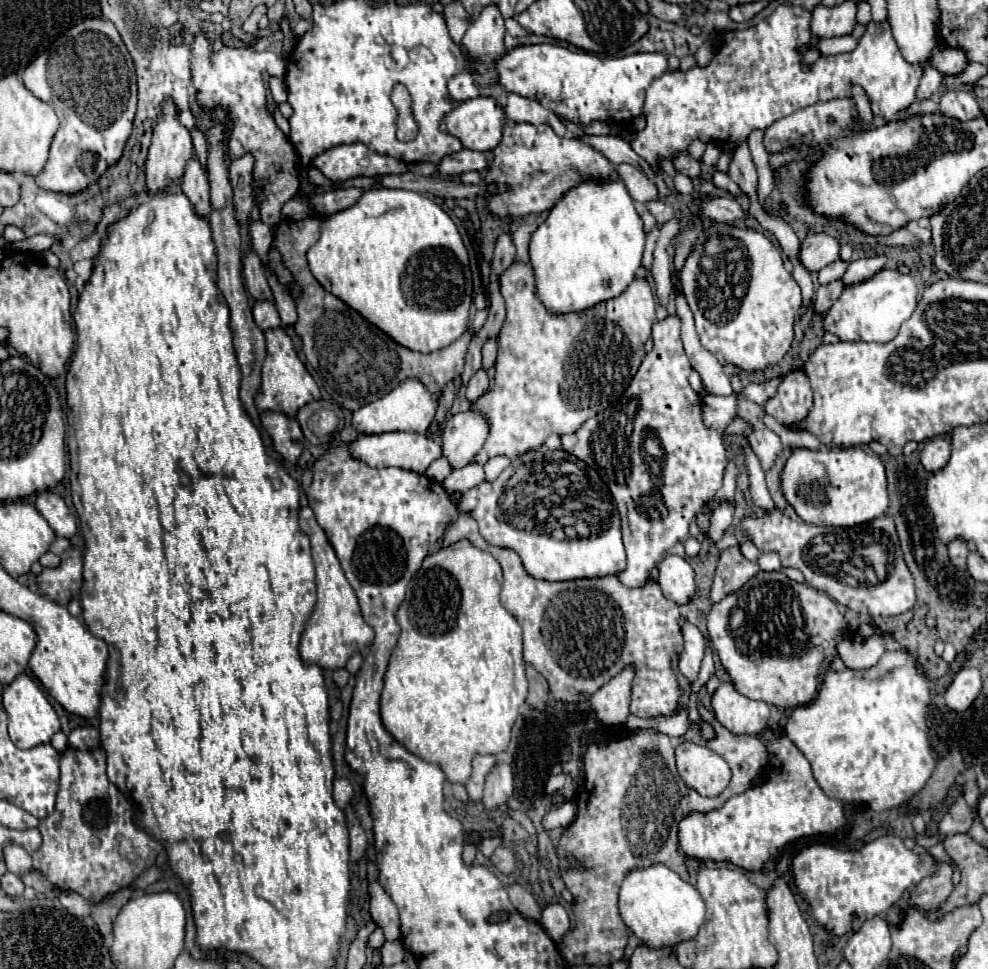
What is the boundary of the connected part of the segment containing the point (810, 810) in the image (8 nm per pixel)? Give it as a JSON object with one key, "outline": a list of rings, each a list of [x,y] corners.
{"outline":[[[767,729],[763,733],[763,739],[765,739],[769,757],[773,757],[773,777],[763,779],[757,785],[753,785],[751,789],[747,789],[745,793],[727,799],[727,803],[715,811],[709,811],[709,813],[691,811],[689,815],[685,815],[679,821],[679,847],[687,857],[695,857],[701,861],[709,859],[709,861],[717,861],[717,863],[731,863],[745,871],[757,873],[765,867],[765,863],[773,861],[787,843],[797,841],[801,837],[811,837],[811,835],[833,835],[833,833],[845,829],[845,825],[847,825],[845,803],[839,799],[827,797],[819,789],[819,785],[811,773],[809,761],[789,741],[789,737],[785,733]]]}

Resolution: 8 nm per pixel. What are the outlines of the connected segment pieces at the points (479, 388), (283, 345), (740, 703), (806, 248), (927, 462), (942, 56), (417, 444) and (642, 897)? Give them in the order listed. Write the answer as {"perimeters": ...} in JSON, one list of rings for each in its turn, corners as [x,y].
{"perimeters":[[[[479,369],[479,371],[471,377],[471,381],[469,381],[469,385],[467,385],[467,401],[469,401],[469,403],[475,403],[481,395],[487,393],[487,389],[489,389],[489,377],[487,377],[485,369]]],[[[283,327],[269,329],[269,331],[265,331],[265,339],[267,339],[267,355],[263,361],[261,387],[255,397],[255,405],[257,405],[259,413],[275,411],[275,413],[283,413],[287,417],[295,417],[303,405],[307,405],[311,401],[319,401],[321,391],[319,391],[315,379],[309,375],[309,371],[301,363],[301,359],[297,357],[293,339],[289,337],[287,329],[283,329]]],[[[721,683],[713,695],[713,711],[717,721],[731,733],[759,735],[769,721],[769,705],[765,701],[753,701],[737,693],[731,683]]],[[[811,233],[801,243],[799,259],[807,271],[821,271],[825,265],[839,259],[839,241],[827,233]]],[[[935,437],[935,439],[929,439],[923,449],[921,449],[921,465],[929,471],[929,473],[935,473],[939,469],[943,469],[949,461],[949,455],[951,455],[951,445],[949,441],[945,441],[943,437]]],[[[937,45],[929,63],[943,75],[959,75],[967,67],[967,57],[965,53],[961,53],[961,49],[949,49]]],[[[393,431],[393,433],[381,433],[381,435],[363,435],[357,441],[353,441],[351,445],[353,445],[353,449],[357,449],[357,457],[361,457],[361,461],[365,461],[367,465],[401,467],[401,469],[409,469],[415,473],[425,473],[429,469],[429,465],[443,455],[441,445],[421,433]]],[[[655,863],[645,869],[635,869],[623,879],[619,891],[619,913],[623,923],[645,945],[677,945],[697,935],[697,929],[705,921],[705,901],[695,885],[667,865]]]]}

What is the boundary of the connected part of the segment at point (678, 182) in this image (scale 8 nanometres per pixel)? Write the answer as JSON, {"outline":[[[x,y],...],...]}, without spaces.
{"outline":[[[677,173],[673,181],[675,181],[675,189],[677,189],[679,193],[683,193],[683,195],[691,195],[691,193],[693,193],[693,181],[691,181],[689,177]]]}

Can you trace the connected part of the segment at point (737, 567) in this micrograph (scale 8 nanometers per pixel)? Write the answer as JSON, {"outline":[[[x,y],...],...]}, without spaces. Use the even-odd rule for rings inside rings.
{"outline":[[[739,547],[725,549],[721,553],[721,559],[719,559],[719,565],[715,571],[715,579],[713,579],[713,587],[711,587],[711,601],[717,603],[717,601],[721,601],[721,597],[741,589],[741,585],[745,585],[745,581],[755,577],[759,571],[761,571],[759,565],[745,559],[741,555]]]}

